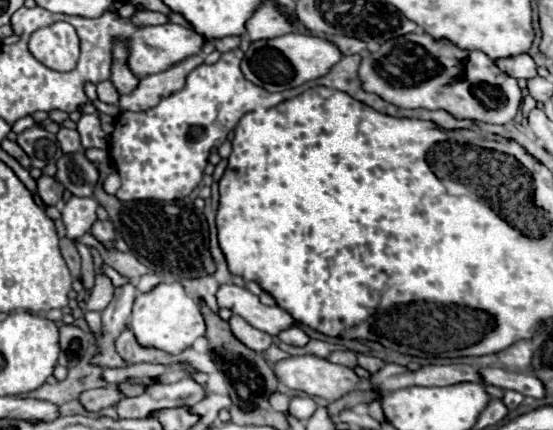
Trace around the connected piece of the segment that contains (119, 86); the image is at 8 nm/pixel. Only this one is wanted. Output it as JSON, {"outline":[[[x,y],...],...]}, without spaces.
{"outline":[[[114,40],[114,64],[110,82],[118,90],[118,94],[130,94],[138,86],[140,76],[134,76],[130,68],[126,68],[126,56],[130,56],[130,48],[126,48],[126,40]]]}

